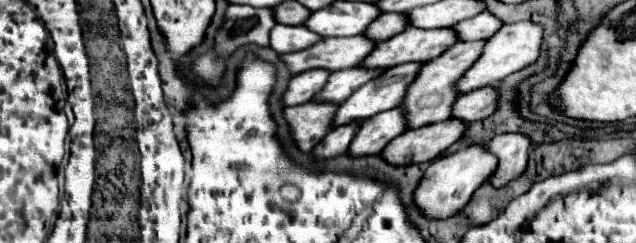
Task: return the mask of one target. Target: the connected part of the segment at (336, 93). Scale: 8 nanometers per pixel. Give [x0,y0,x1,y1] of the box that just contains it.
[313,66,385,104]

